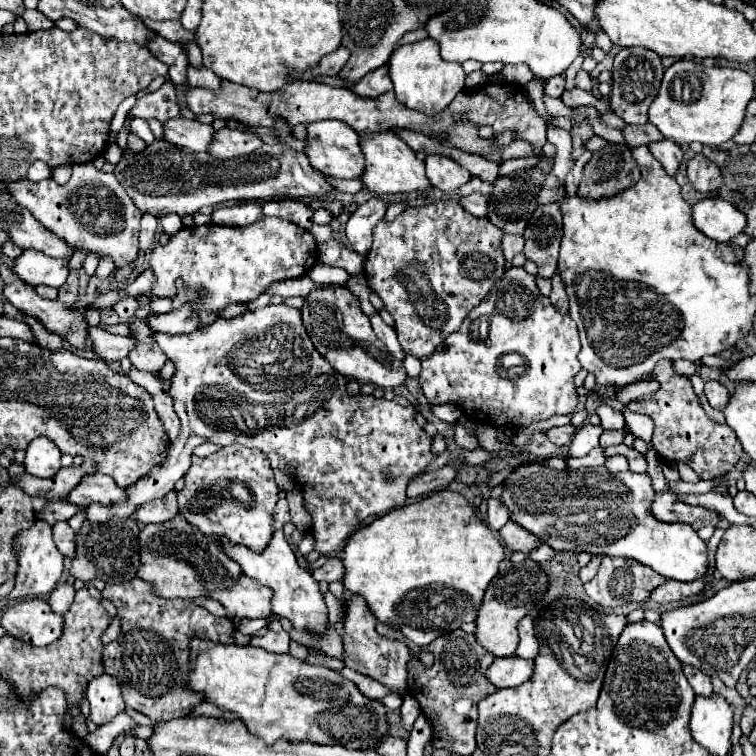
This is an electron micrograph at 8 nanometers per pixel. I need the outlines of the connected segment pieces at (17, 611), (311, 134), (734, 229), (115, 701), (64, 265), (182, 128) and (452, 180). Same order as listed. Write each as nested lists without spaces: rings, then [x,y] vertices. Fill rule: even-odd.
[[[25,599],[11,605],[3,617],[1,625],[5,631],[29,645],[45,647],[57,641],[63,633],[63,615],[51,611],[45,599]]]
[[[317,121],[307,127],[307,159],[309,163],[331,177],[339,179],[359,179],[365,169],[365,157],[361,151],[361,139],[359,135],[349,127],[343,125],[343,121]]]
[[[703,199],[693,205],[693,223],[709,239],[729,243],[741,235],[747,217],[733,205],[721,199]]]
[[[107,673],[89,681],[87,699],[91,705],[91,721],[97,725],[105,725],[125,711],[121,687],[115,677],[109,677]]]
[[[35,249],[23,251],[21,257],[15,259],[13,265],[15,273],[29,285],[49,285],[49,287],[61,287],[67,281],[69,275],[69,263],[63,259],[47,257],[45,253],[39,253]]]
[[[185,117],[167,121],[163,129],[165,129],[165,139],[169,143],[189,151],[207,151],[207,145],[211,145],[211,137],[215,137],[213,125],[199,123],[197,119],[191,121]]]
[[[427,155],[425,165],[427,165],[427,177],[433,183],[433,187],[447,195],[455,193],[461,185],[471,181],[471,173],[453,159],[441,155]]]

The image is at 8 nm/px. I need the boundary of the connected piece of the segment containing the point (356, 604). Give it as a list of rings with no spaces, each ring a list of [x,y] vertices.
[[[349,595],[345,599],[345,615],[343,615],[343,663],[345,667],[351,667],[363,675],[369,675],[377,679],[379,683],[387,685],[393,693],[405,693],[407,685],[407,661],[415,657],[415,653],[397,639],[389,639],[385,635],[379,635],[375,629],[377,621],[375,615],[367,609],[367,601],[363,597]]]

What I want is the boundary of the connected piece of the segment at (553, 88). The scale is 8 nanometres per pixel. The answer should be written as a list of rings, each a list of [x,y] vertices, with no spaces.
[[[559,75],[559,77],[551,77],[547,81],[547,87],[545,87],[545,93],[551,95],[551,97],[561,97],[565,91],[565,77]]]

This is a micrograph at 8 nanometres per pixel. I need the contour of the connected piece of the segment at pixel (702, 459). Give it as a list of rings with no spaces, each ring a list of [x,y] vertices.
[[[659,363],[651,372],[651,378],[661,383],[659,391],[655,391],[653,397],[631,401],[629,409],[653,419],[655,431],[651,441],[657,457],[665,463],[687,463],[701,479],[713,479],[733,469],[743,453],[739,439],[729,425],[717,425],[705,415],[697,395],[693,393],[691,381],[683,375],[677,375],[669,363]]]

